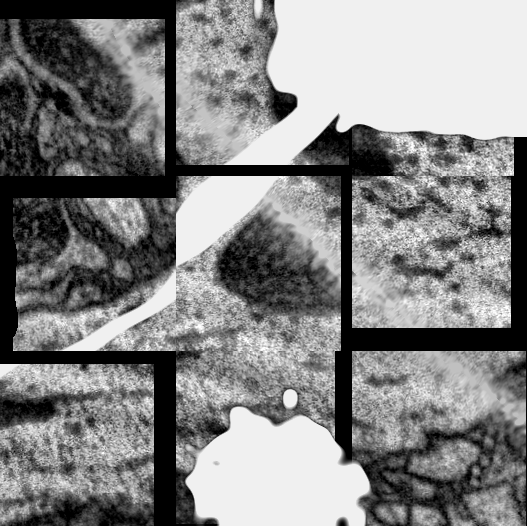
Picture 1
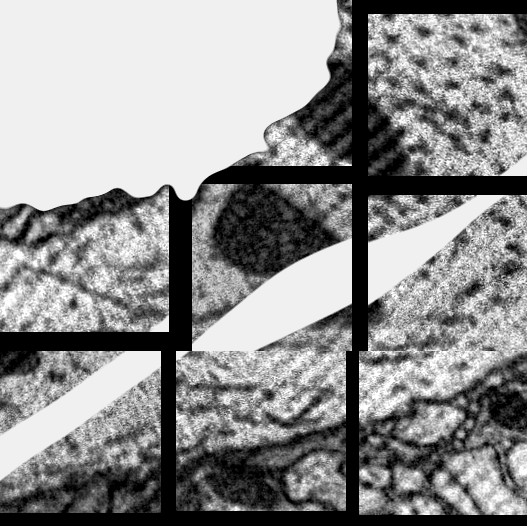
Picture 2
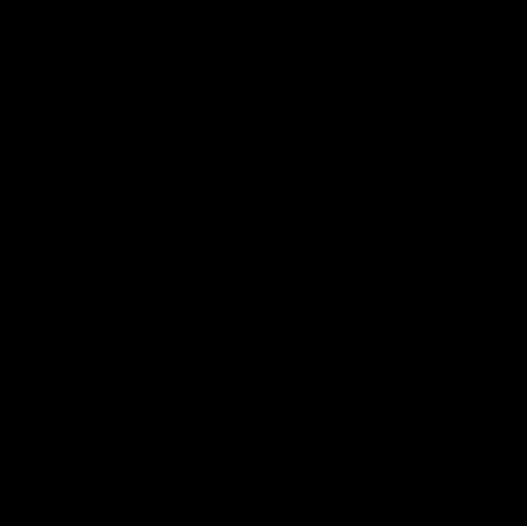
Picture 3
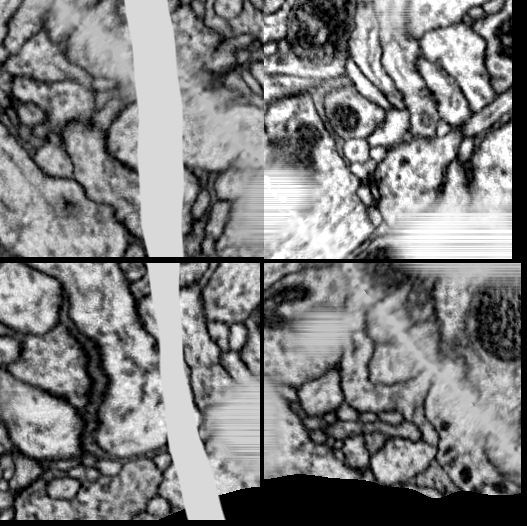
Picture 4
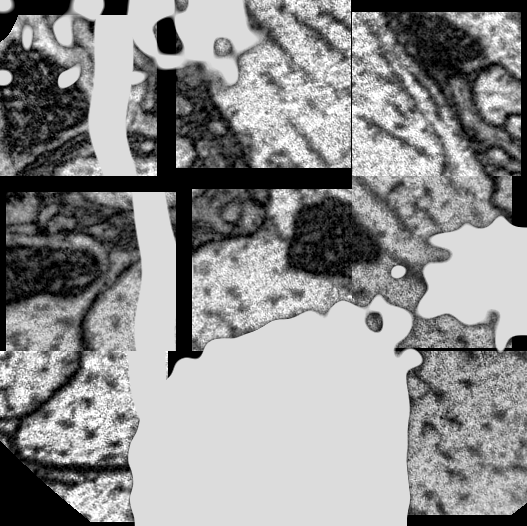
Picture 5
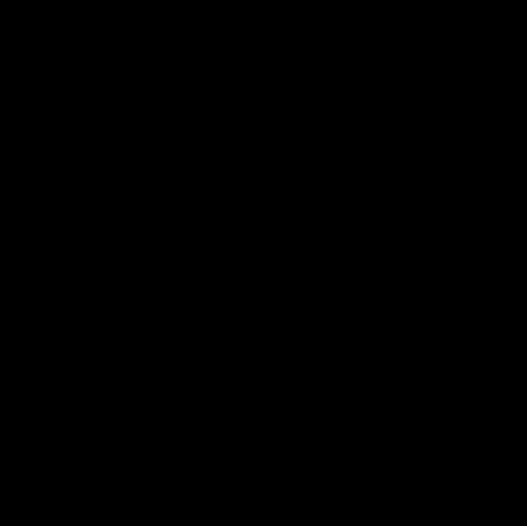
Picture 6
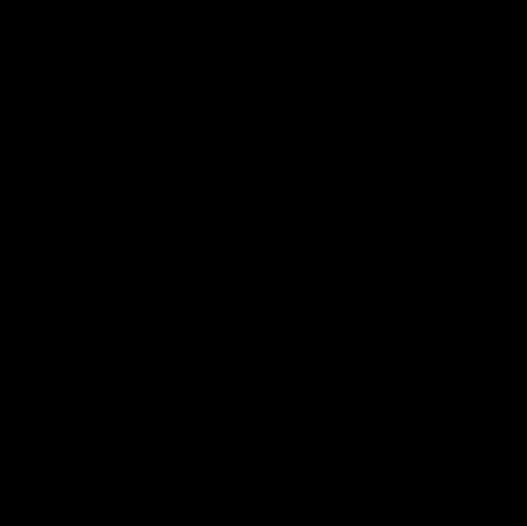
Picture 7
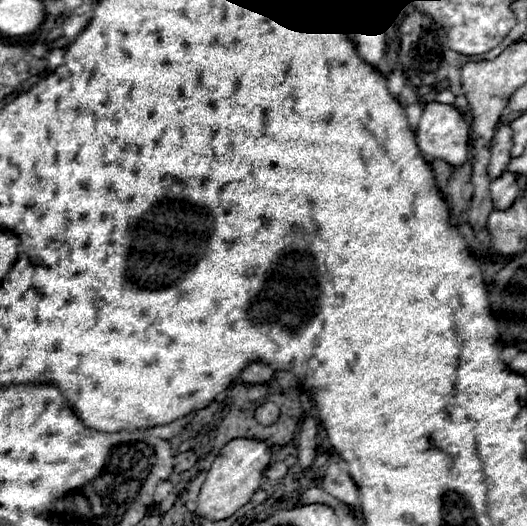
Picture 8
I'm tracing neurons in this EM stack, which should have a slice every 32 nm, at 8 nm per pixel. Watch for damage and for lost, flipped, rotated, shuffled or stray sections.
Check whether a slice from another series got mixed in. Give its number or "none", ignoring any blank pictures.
4

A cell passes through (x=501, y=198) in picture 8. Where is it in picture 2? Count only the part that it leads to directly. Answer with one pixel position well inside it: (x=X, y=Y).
(x=377, y=476)

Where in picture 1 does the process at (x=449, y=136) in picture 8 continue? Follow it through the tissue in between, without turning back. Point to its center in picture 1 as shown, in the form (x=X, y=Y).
(x=449, y=459)

